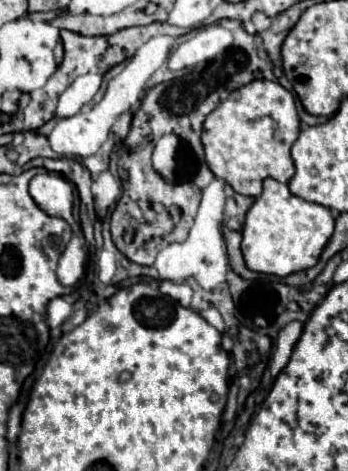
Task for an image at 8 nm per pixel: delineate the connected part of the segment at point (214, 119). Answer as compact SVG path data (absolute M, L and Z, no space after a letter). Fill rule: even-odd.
M252 80L250 84L234 90L228 100L218 105L204 120L202 144L206 150L206 164L216 178L228 182L238 194L258 198L262 194L264 178L274 178L278 182L288 182L294 176L294 162L290 148L300 132L300 118L296 112L294 96L282 88L278 82L270 80Z

